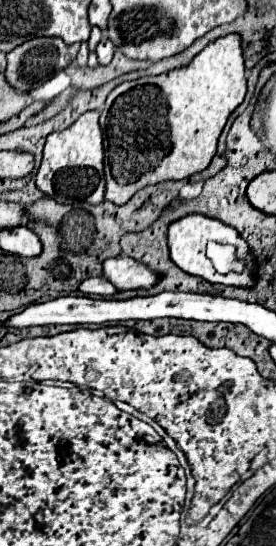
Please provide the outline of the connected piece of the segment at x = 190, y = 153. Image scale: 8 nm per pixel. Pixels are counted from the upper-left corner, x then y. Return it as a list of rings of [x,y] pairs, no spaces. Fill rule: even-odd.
[[[228,34],[224,38],[218,38],[214,42],[210,42],[200,54],[194,56],[194,60],[190,62],[190,66],[186,68],[178,68],[178,70],[172,70],[168,74],[160,74],[160,76],[148,76],[148,78],[140,78],[140,80],[134,80],[134,82],[122,82],[120,86],[116,86],[110,96],[108,96],[108,114],[106,114],[106,164],[108,168],[104,168],[104,176],[106,176],[106,194],[104,194],[104,200],[116,204],[116,206],[122,206],[126,204],[138,190],[150,186],[150,184],[160,184],[160,182],[166,182],[166,180],[184,180],[196,172],[202,172],[212,156],[216,154],[216,144],[218,144],[218,138],[220,138],[220,132],[228,120],[228,116],[242,104],[246,96],[246,76],[244,76],[244,58],[242,58],[242,48],[240,48],[240,36],[236,34]]]

